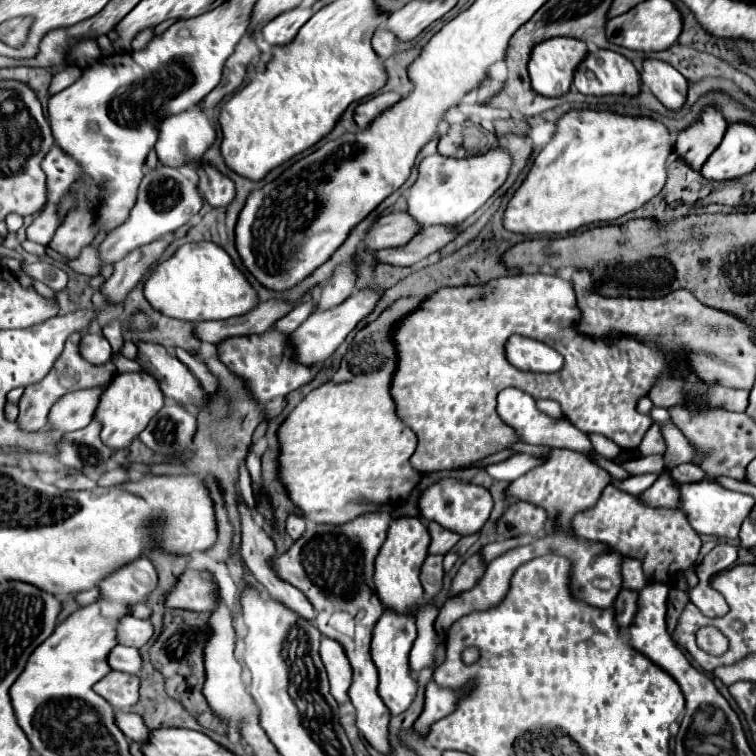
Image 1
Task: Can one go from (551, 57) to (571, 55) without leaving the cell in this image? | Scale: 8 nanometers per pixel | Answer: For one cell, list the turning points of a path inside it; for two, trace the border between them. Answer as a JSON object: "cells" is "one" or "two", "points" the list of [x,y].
{"cells":"one","points":[[561,52]]}

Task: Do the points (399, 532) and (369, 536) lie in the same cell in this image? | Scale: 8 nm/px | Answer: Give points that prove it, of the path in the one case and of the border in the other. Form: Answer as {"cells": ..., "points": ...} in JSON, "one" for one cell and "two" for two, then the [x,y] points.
{"cells":"two","points":[[382,603],[377,596],[374,583],[374,563],[381,546],[385,543],[393,519]]}

